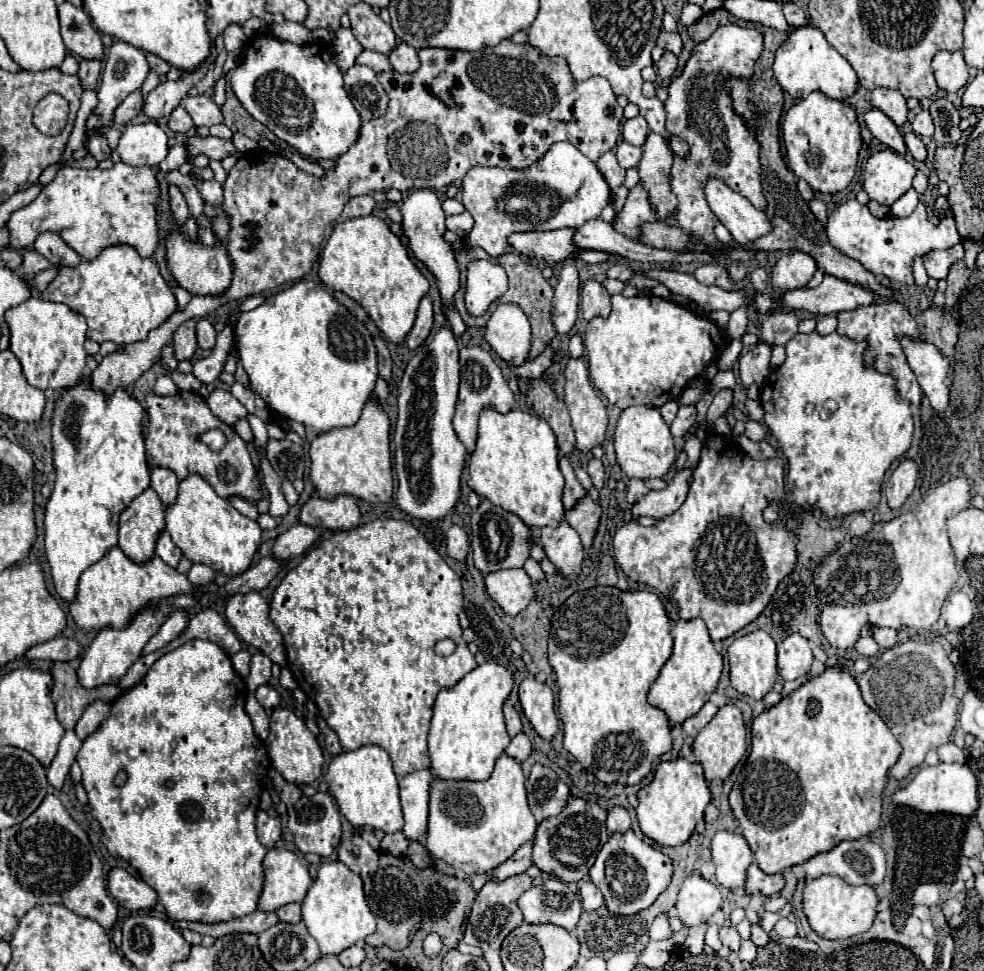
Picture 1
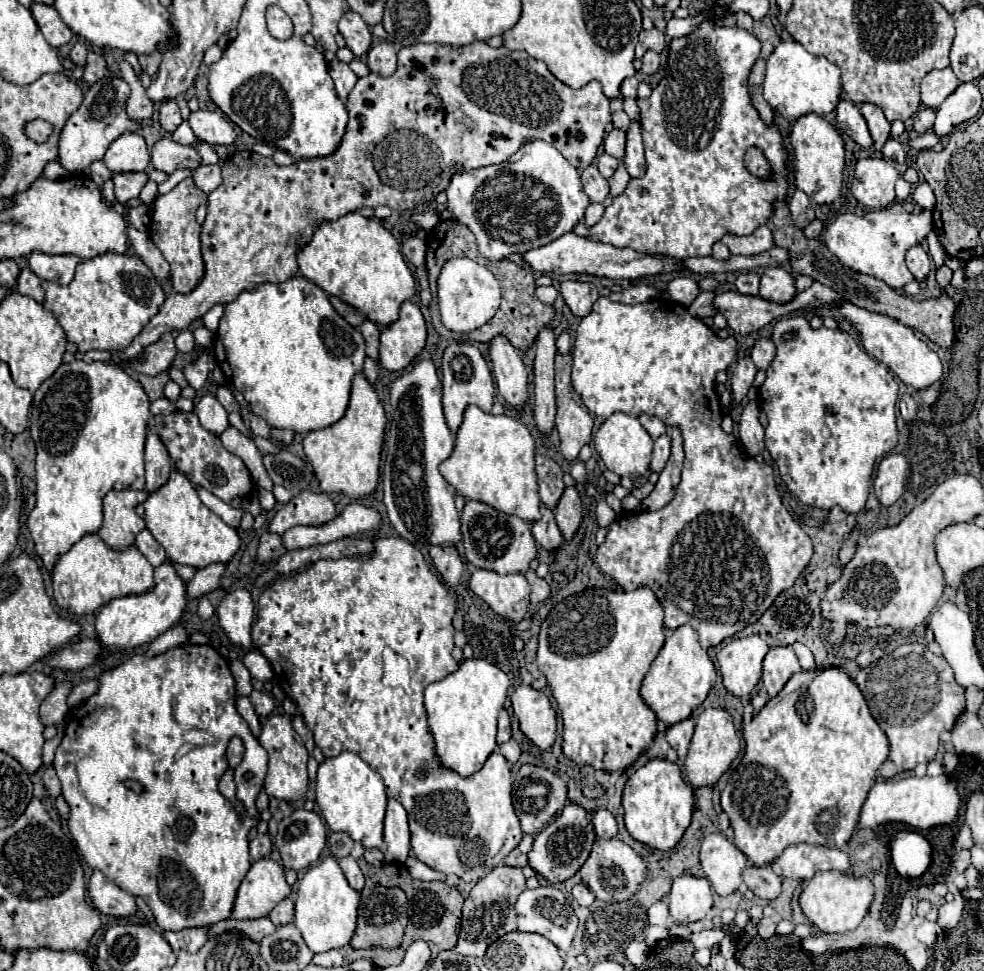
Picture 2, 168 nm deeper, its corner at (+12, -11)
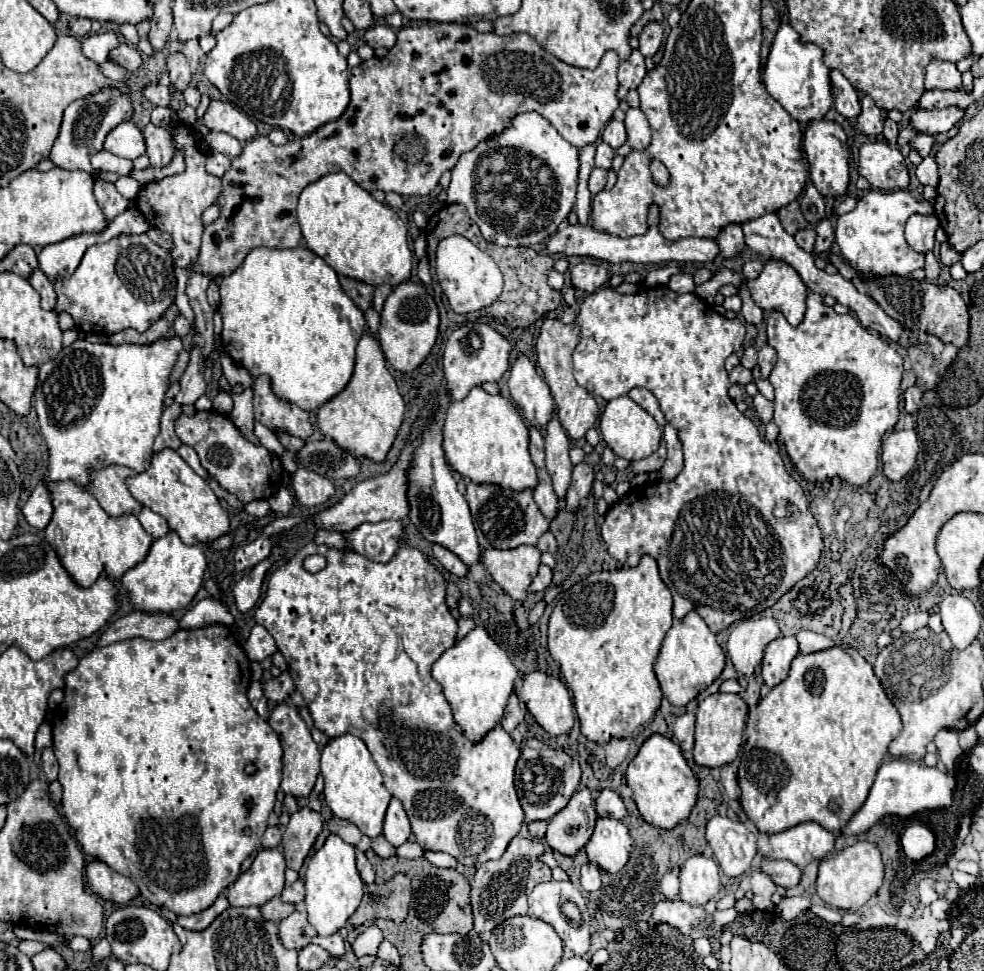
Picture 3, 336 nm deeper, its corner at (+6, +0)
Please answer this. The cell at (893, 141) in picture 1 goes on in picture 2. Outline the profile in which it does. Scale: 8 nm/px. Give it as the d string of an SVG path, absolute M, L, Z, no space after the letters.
M840 99L836 105L836 123L838 127L848 133L858 145L862 147L872 147L872 137L868 133L868 125L860 113L860 109L848 101L848 99Z

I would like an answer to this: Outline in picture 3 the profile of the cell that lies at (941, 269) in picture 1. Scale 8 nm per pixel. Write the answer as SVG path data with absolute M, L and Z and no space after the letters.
M914 214L906 222L906 242L920 254L934 250L934 232L936 232L936 216Z

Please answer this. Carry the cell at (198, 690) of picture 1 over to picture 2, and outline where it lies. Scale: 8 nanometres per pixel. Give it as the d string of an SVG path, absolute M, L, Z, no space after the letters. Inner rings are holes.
M186 643L174 649L168 649L166 653L160 653L156 657L146 657L146 655L132 655L126 661L122 661L120 665L106 669L100 673L98 677L98 691L86 699L82 705L72 707L68 717L66 717L66 729L64 729L64 737L56 749L56 761L54 761L54 769L58 773L58 779L62 783L62 795L70 807L70 817L68 817L68 829L72 839L76 841L76 847L80 851L80 855L86 859L86 863L92 867L92 837L114 837L120 853L124 853L124 859L128 863L130 869L138 869L140 871L140 895L146 901L146 905L152 909L156 923L160 925L160 929L164 931L180 931L186 927L202 927L202 925L214 925L222 919L230 917L232 911L232 901L236 899L236 889L240 885L240 881L244 879L244 875L250 869L250 855L248 855L248 833L250 829L256 825L260 813L256 809L256 797L264 785L264 777L266 777L266 767L268 767L268 753L266 749L258 743L258 739L252 735L248 723L238 715L236 711L236 683L234 677L230 673L230 663L226 657L222 657L212 645L194 645L194 643ZM232 735L238 737L248 737L246 741L246 753L242 763L234 769L234 783L236 783L236 797L246 805L246 817L240 819L230 801L218 791L218 781L224 775L224 771L230 767L228 759L226 759L226 747ZM244 773L254 773L252 779L244 779ZM126 781L134 781L140 785L140 791L134 791L126 785Z

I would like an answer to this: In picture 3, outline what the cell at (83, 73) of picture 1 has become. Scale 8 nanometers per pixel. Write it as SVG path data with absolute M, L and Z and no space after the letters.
M78 18L74 24L72 24L72 34L78 36L78 38L84 38L90 34L90 20L88 18Z

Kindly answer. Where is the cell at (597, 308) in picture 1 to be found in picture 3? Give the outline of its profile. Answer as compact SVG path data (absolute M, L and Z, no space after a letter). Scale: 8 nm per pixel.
M578 264L572 268L572 286L586 294L594 294L608 282L606 268L598 264Z

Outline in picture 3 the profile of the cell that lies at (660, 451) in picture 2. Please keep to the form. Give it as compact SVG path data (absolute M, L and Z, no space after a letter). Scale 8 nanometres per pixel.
M662 440L662 442L660 442L660 448L658 448L652 456L648 456L646 460L632 462L632 470L634 470L636 474L638 474L638 472L658 472L658 470L662 468L664 460L666 460L666 442Z

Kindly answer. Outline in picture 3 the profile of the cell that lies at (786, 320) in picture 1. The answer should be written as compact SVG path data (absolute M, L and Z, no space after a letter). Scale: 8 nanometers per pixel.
M764 344L758 350L758 366L762 370L762 378L768 378L770 376L774 364L776 364L776 350L770 344Z

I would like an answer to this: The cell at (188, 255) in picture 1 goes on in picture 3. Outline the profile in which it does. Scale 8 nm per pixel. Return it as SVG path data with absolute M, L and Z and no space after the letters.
M180 124L176 126L174 134L174 144L176 148L182 148L186 154L186 170L176 176L168 176L158 182L148 182L136 196L136 206L138 210L146 216L150 226L166 232L172 236L174 248L170 250L174 264L180 268L188 268L200 252L200 240L202 240L202 212L216 202L220 194L220 178L208 174L204 170L204 160L206 156L200 152L202 146L196 142L196 138L190 134L190 128Z

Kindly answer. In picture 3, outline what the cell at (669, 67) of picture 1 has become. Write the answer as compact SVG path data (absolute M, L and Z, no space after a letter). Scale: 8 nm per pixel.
M652 22L640 34L640 48L638 50L644 56L650 56L652 58L660 50L660 46L662 46L662 26L656 24L656 22Z

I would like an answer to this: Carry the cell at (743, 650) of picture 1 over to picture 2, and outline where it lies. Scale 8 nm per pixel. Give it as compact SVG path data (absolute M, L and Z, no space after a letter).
M758 635L738 637L726 643L718 653L722 681L728 693L746 697L762 677L762 659L768 645Z

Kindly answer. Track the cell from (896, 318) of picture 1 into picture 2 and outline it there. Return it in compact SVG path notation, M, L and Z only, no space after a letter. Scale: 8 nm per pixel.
M908 393L900 399L900 415L904 417L904 421L910 421L916 417L916 401Z

